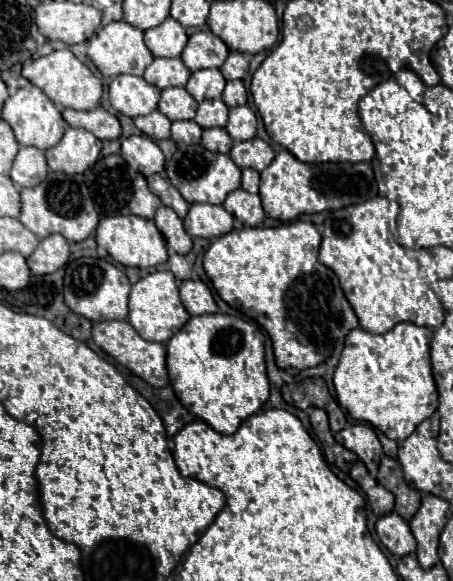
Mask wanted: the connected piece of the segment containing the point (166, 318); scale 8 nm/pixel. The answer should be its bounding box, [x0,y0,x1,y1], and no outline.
[129,270,189,344]

